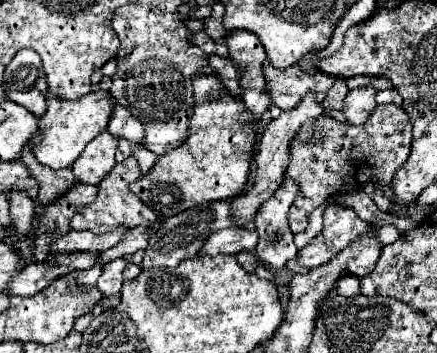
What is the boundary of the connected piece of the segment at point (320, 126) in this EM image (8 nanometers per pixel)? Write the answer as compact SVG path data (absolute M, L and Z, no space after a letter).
M385 104L373 110L373 116L363 126L341 124L329 116L319 116L307 122L291 144L291 162L285 170L287 176L295 180L299 186L299 196L289 210L289 226L291 230L303 232L309 222L309 214L329 200L335 192L341 190L345 182L363 182L379 180L383 184L385 196L391 198L389 180L397 172L397 168L407 160L411 150L411 120L401 106Z

